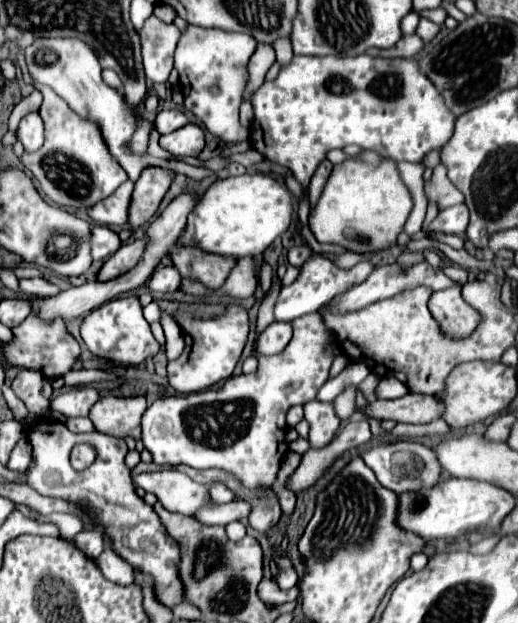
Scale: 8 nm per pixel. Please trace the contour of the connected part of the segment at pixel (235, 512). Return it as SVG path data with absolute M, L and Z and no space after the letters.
M236 500L236 502L228 502L228 504L204 504L194 518L202 524L210 524L210 526L226 526L234 520L242 520L250 514L250 504L244 500Z

